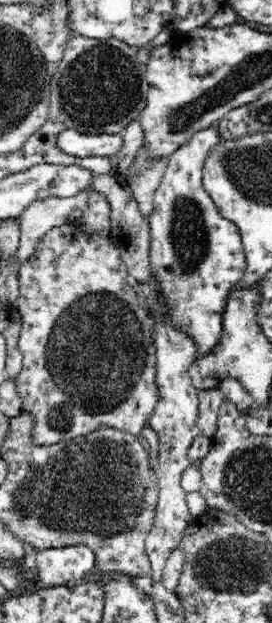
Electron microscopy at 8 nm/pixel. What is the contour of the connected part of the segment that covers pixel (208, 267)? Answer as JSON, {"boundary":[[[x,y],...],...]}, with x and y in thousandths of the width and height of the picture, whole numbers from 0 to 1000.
{"boundary":[[[790,201],[724,210],[680,233],[643,241],[618,254],[607,281],[566,311],[563,339],[540,347],[551,361],[551,421],[559,445],[577,454],[621,496],[621,510],[636,523],[662,525],[713,544],[728,571],[776,563],[813,541],[827,486],[857,456],[893,448],[904,435],[904,416],[879,366],[849,353],[820,350],[743,295],[750,262],[772,239],[809,226]]]}

